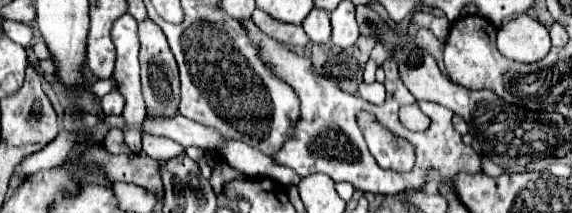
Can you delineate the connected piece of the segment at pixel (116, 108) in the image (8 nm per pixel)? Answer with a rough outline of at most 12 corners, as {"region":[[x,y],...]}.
{"region":[[111,91],[101,99],[105,115],[121,115],[125,99]]}

